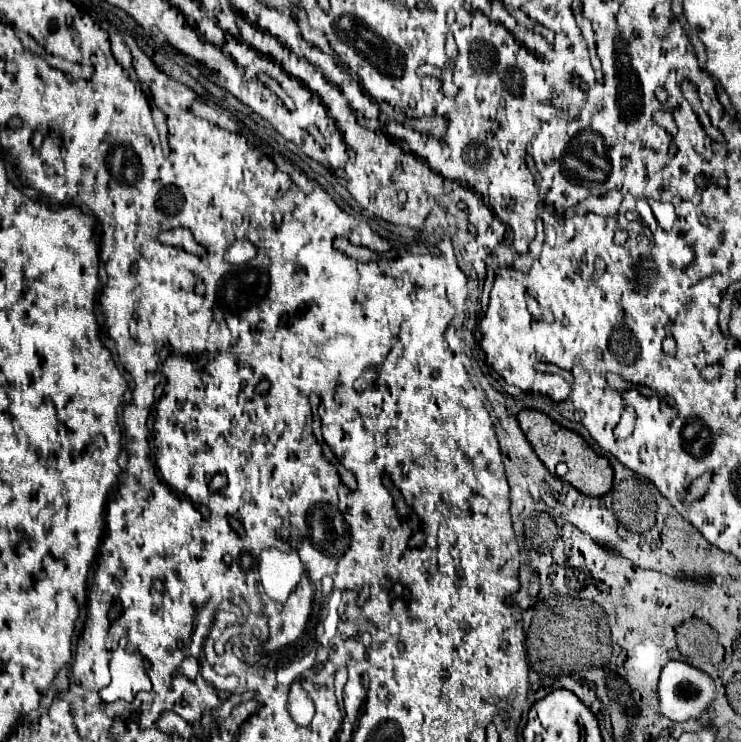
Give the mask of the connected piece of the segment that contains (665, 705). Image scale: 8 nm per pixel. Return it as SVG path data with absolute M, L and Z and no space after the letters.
M669 661L659 679L659 711L667 715L671 721L697 721L703 713L707 713L713 707L713 701L717 697L717 685L715 679L705 673L699 667L693 667L685 661Z

